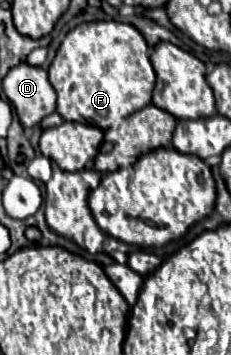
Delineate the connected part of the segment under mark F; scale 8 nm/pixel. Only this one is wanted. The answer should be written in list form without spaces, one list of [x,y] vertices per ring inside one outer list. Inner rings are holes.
[[[99,20],[99,22],[83,22],[77,28],[73,28],[61,42],[55,60],[49,66],[49,82],[57,92],[57,112],[63,116],[63,120],[83,122],[107,130],[119,118],[125,118],[127,114],[133,114],[135,110],[141,110],[143,106],[151,104],[155,71],[149,62],[147,50],[149,48],[143,34],[131,24]]]

